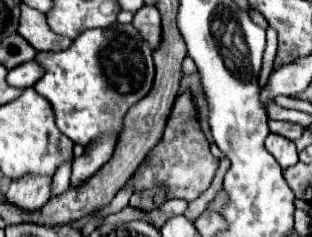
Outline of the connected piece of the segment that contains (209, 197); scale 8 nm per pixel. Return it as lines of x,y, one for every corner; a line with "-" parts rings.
221,159
221,165
219,165
219,169
217,169
217,175
215,175
211,187
209,187
205,193
201,193
195,201
191,201
189,207
187,207
187,211
183,213
189,221
195,221
195,219
207,209
207,205
217,197
217,193
219,193
221,187
223,187
223,177
225,177
227,169
229,169
229,159

